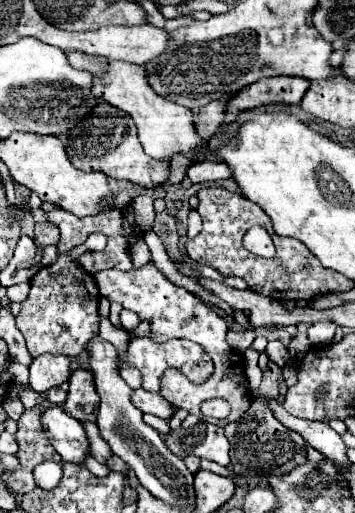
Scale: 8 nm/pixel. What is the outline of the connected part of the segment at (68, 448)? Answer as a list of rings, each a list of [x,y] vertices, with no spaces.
[[[54,405],[42,415],[42,425],[52,447],[64,461],[84,465],[84,457],[90,451],[90,443],[80,421],[68,417],[62,405]]]

